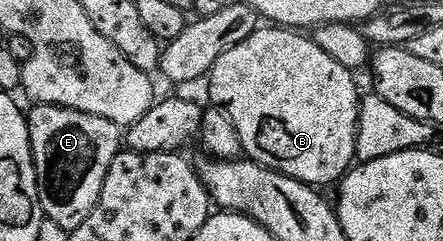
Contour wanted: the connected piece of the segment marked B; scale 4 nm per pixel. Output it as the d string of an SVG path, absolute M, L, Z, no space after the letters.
M260 28L253 32L253 36L249 36L241 44L231 46L222 56L215 61L209 75L209 83L211 82L211 98L216 107L224 110L229 116L229 120L233 124L233 128L237 132L237 136L243 145L243 154L252 162L259 162L262 166L268 166L270 170L280 170L285 176L296 178L299 182L304 182L307 186L316 188L324 188L330 182L336 183L348 170L351 169L356 161L355 153L355 137L359 131L359 104L361 101L361 93L359 94L359 86L355 83L356 75L352 71L347 70L341 64L337 64L337 60L333 60L333 56L329 56L329 52L321 52L321 48L317 48L314 37L305 35L303 32L296 32L291 28Z

